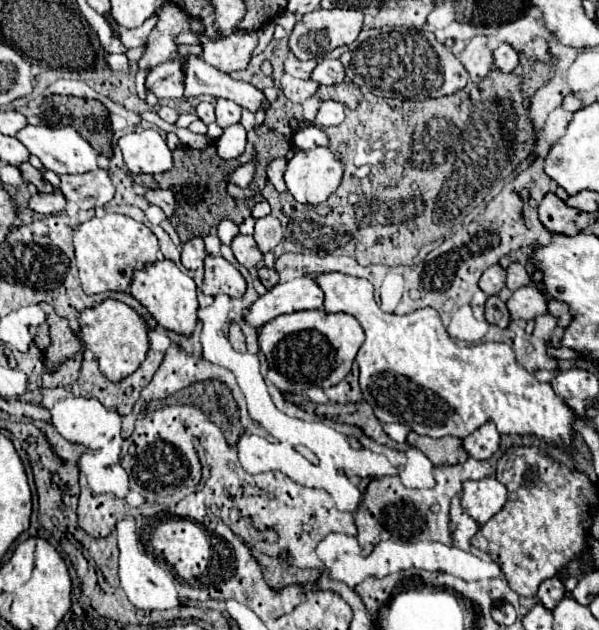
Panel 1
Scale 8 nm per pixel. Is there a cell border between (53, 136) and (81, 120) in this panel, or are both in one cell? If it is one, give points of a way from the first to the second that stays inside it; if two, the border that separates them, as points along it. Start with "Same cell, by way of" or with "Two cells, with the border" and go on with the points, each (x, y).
Two cells, with the border (43, 123), (51, 127), (74, 127), (83, 139), (91, 143), (98, 155)

